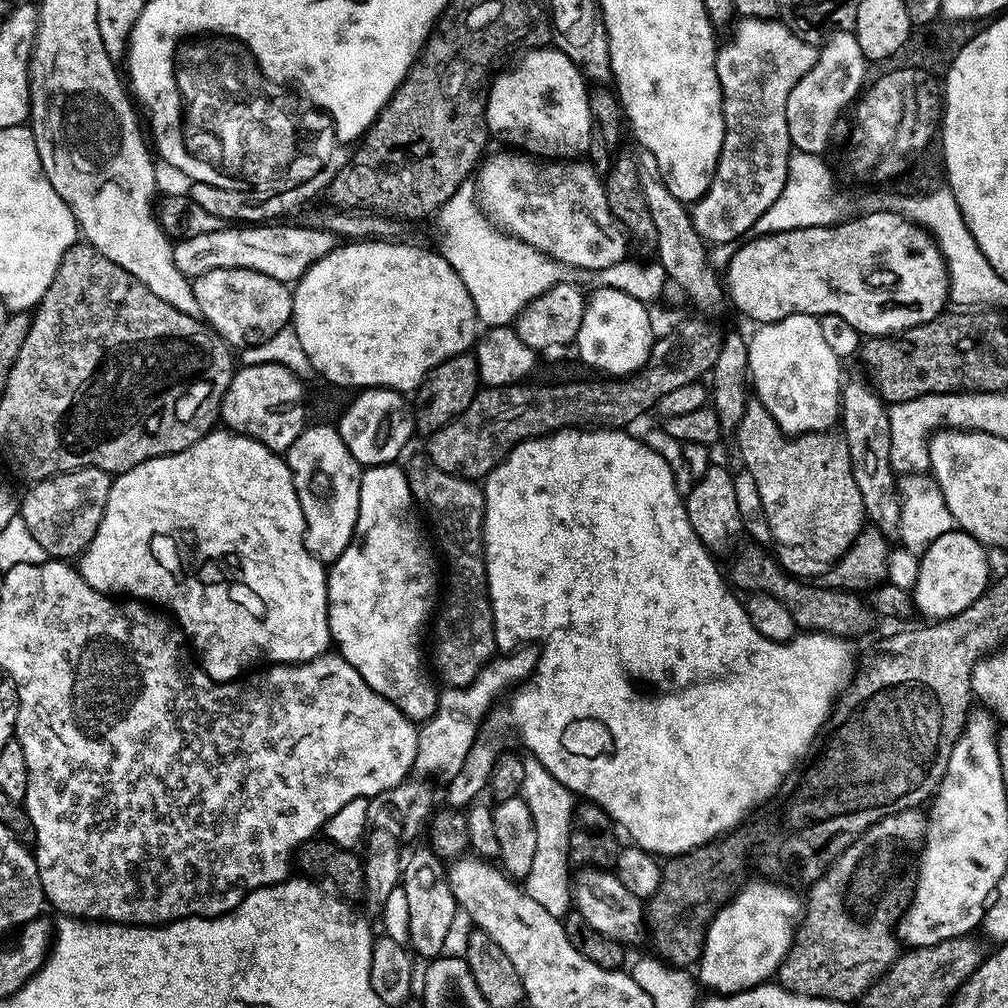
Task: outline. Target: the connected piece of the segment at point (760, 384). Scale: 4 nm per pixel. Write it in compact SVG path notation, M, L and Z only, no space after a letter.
M791 314L781 321L761 324L748 340L748 374L755 397L766 406L768 413L789 436L801 436L803 432L827 432L840 419L841 357L830 350L822 335L822 326L815 316Z

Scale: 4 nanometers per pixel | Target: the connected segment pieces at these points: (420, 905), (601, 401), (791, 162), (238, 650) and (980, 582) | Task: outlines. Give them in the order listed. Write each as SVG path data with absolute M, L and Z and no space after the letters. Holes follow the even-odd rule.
M431 847L420 848L412 857L405 859L402 864L402 887L406 890L406 903L410 906L410 934L408 941L410 948L417 957L435 958L445 951L444 943L448 940L448 935L452 932L452 923L458 916L458 905L454 894L450 890L450 882L446 871L445 861L440 855L433 852Z
M692 316L681 322L680 336L664 336L661 340L659 337L653 343L648 363L630 376L596 378L600 380L577 378L560 385L519 382L481 387L463 414L427 437L427 459L446 474L480 482L523 440L577 426L627 429L639 416L646 415L651 408L653 411L670 390L707 377L718 362L721 339L718 325Z
M793 151L788 160L788 177L786 186L782 186L782 194L774 198L774 204L758 222L754 222L751 235L762 236L778 231L798 230L802 227L816 227L838 224L852 211L852 204L844 192L836 189L836 176L828 169L823 155L815 152ZM850 211L850 212L848 212Z
M213 430L207 432L202 439L194 442L194 446L186 450L147 460L130 470L119 473L110 486L102 522L98 522L98 530L94 538L78 557L78 571L83 580L94 590L113 598L124 595L124 598L131 598L136 602L165 604L169 608L167 611L174 617L175 623L182 629L195 659L211 680L235 681L243 677L249 671L247 668L251 664L258 663L259 660L268 660L264 662L272 664L302 664L305 660L325 655L330 648L332 635L328 629L326 568L315 556L309 554L304 545L304 515L302 506L298 502L298 494L294 490L292 472L277 453L271 452L253 436L231 430Z
M953 530L942 534L940 538L935 538L920 556L920 573L915 588L911 589L910 595L915 611L920 611L922 615L928 616L929 621L935 622L945 620L970 606L980 596L984 595L990 587L988 580L988 552L989 549L980 541L975 540L968 532Z

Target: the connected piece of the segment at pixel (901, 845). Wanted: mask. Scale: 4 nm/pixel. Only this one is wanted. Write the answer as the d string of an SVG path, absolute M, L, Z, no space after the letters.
M907 808L901 812L890 814L886 818L882 818L878 822L874 822L874 826L867 828L860 837L858 837L846 851L843 852L838 859L834 861L826 870L826 874L822 874L822 878L818 878L807 889L808 900L803 901L802 915L798 921L798 927L795 936L792 937L792 945L786 954L786 958L780 963L778 973L778 983L786 990L797 992L803 996L817 996L823 1000L843 1000L851 1002L851 1000L859 1001L863 997L864 991L867 990L879 976L884 975L884 971L896 961L898 955L898 937L894 931L899 919L904 915L904 910L908 903L912 901L912 891L916 888L916 870L918 867L918 857L924 846L924 831L928 829L928 821L925 813L917 808Z

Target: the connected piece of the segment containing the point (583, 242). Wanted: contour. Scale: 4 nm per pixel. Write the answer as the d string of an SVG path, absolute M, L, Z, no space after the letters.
M516 150L504 151L508 152L500 152L492 157L489 155L478 168L478 203L496 227L534 246L553 260L575 268L589 268L596 272L606 266L614 266L614 262L625 260L629 255L629 237L624 227L614 218L608 205L608 191L604 188L604 180L592 164L580 158L549 160L521 154Z

